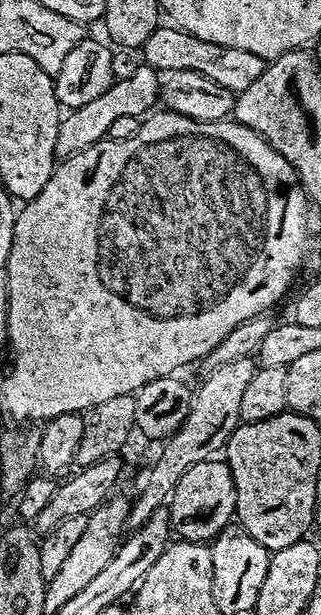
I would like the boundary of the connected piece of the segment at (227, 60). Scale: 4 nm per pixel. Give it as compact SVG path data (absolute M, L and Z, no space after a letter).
M160 27L141 46L140 53L143 53L145 64L150 68L169 75L176 71L196 71L212 83L220 83L220 87L228 87L235 95L243 93L267 67L267 58L260 55L252 55L252 51L240 51L239 49L224 49L220 43L212 43L200 39L196 35L186 33L177 27Z

